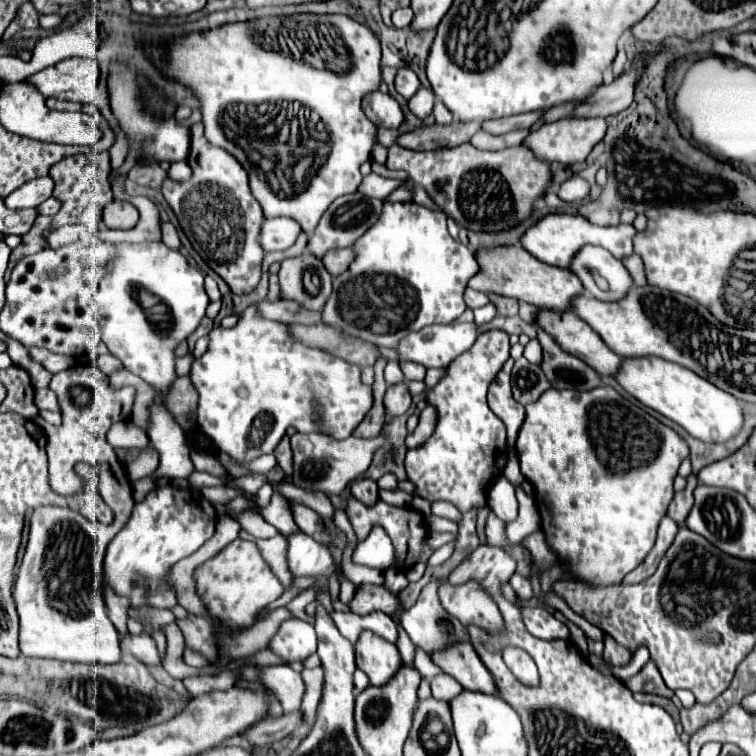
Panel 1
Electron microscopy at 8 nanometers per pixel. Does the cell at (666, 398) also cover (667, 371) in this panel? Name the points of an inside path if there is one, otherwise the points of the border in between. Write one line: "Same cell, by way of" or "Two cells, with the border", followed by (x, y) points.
Same cell, by way of (667, 385)

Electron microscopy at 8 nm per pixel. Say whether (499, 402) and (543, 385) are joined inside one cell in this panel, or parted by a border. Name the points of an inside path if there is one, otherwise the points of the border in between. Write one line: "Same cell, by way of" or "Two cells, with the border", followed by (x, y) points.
Two cells, with the border (515, 361), (511, 372), (512, 395), (513, 398), (518, 403), (520, 403), (520, 405), (525, 406)

